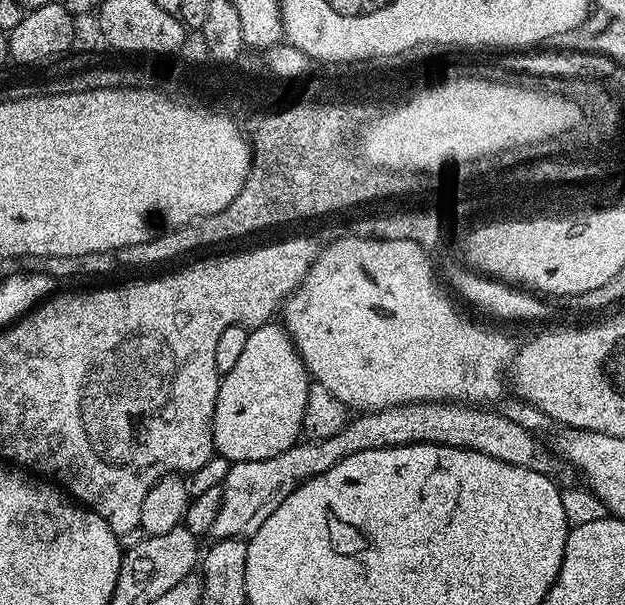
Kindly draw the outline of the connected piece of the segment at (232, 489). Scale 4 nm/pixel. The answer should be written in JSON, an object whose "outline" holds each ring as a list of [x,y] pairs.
{"outline":[[[459,402],[401,404],[398,408],[385,408],[382,412],[354,415],[337,434],[325,440],[306,439],[292,444],[283,450],[283,454],[275,454],[275,458],[230,463],[225,484],[220,485],[221,509],[213,523],[212,535],[218,540],[240,540],[253,536],[255,530],[259,530],[267,518],[271,518],[271,514],[279,507],[279,502],[294,492],[297,485],[331,470],[331,466],[343,458],[359,454],[363,450],[398,448],[404,444],[446,444],[452,448],[470,448],[472,452],[482,452],[511,466],[552,473],[554,457],[548,447],[545,449],[537,445],[539,440],[536,435],[502,416],[500,411],[484,411],[487,411],[484,407],[464,406]]]}

